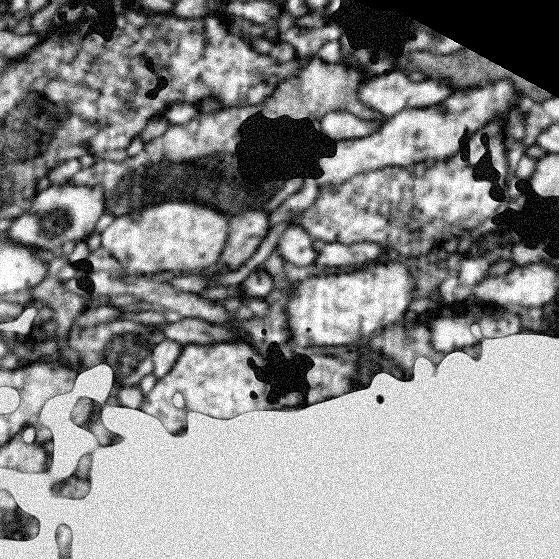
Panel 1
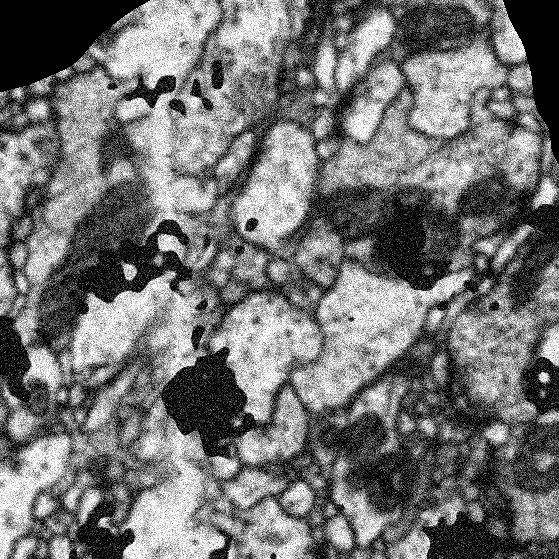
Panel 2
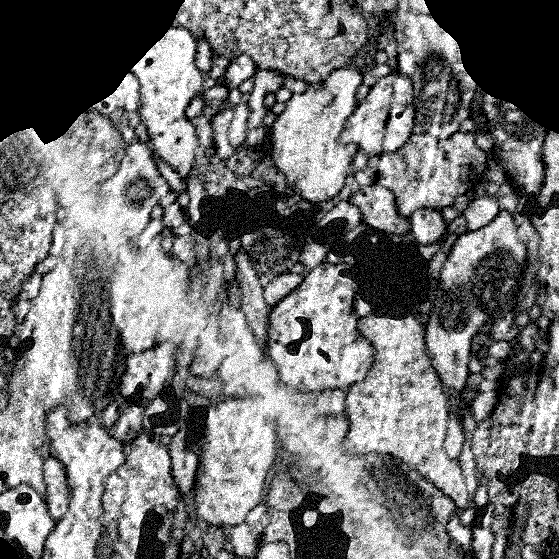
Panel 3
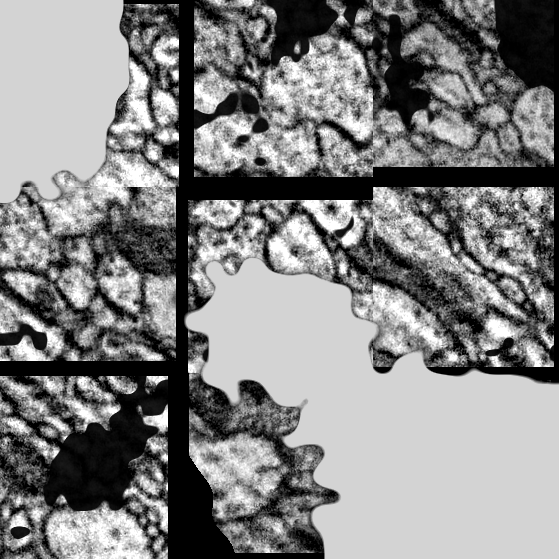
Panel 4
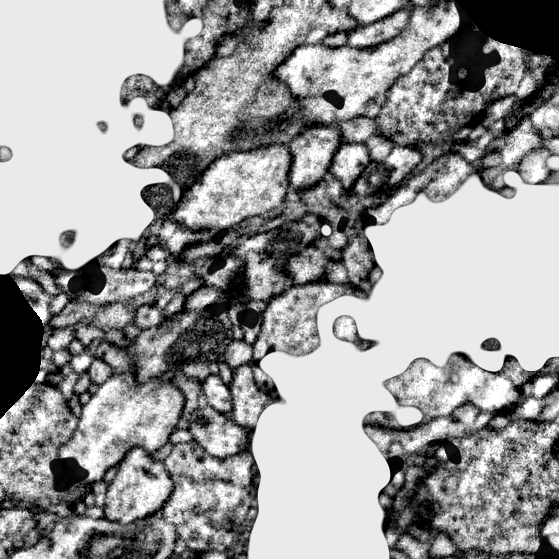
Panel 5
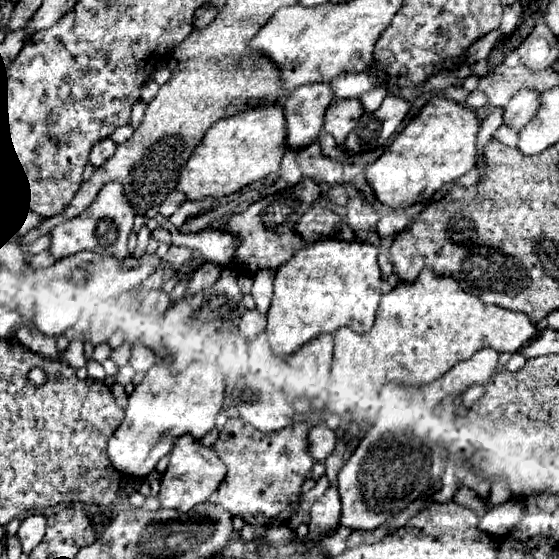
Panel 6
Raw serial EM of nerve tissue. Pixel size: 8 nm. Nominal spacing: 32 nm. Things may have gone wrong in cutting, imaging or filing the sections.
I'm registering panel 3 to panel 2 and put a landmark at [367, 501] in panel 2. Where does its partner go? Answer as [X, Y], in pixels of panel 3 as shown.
[487, 254]

